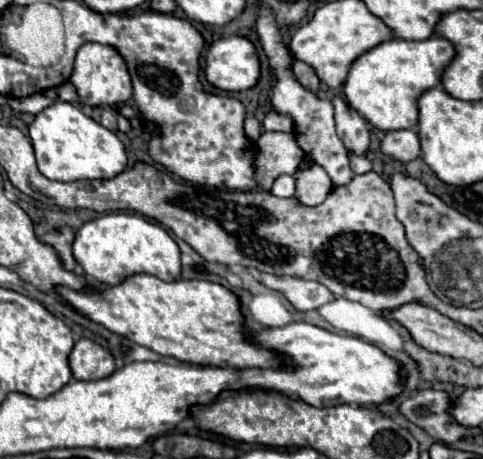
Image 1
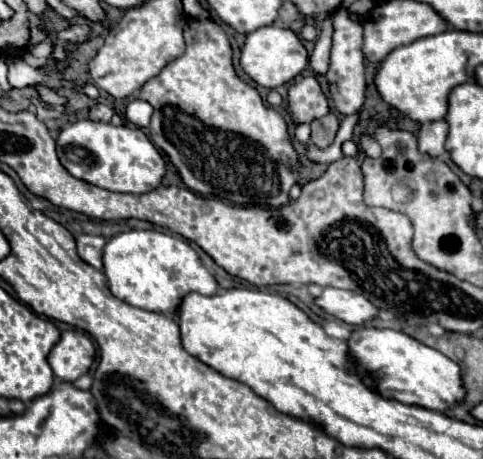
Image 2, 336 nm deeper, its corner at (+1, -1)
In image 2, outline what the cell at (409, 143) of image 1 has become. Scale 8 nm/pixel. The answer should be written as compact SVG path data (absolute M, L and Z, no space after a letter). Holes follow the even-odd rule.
M444 120L422 124L418 132L418 150L424 154L430 154L432 158L444 156L446 154L444 150L446 134L448 134L448 124Z

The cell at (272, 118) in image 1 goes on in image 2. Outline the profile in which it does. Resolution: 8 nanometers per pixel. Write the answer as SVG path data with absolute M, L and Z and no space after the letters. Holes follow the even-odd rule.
M314 76L300 78L288 88L288 104L296 124L310 124L330 112L330 104Z

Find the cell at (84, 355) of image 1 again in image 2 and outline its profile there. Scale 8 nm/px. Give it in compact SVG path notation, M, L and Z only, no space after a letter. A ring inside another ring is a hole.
M66 330L62 332L60 342L48 354L48 362L60 380L74 382L90 370L94 356L96 348L86 332Z

